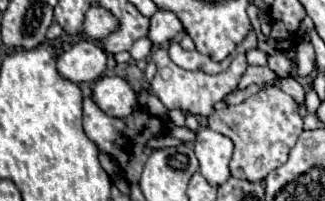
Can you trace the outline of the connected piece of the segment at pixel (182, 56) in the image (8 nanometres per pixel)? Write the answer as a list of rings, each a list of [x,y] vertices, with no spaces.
[[[170,43],[168,53],[170,53],[170,59],[172,59],[178,67],[190,69],[190,71],[200,69],[200,71],[210,73],[210,75],[216,75],[216,73],[226,71],[228,65],[230,65],[230,61],[232,61],[230,57],[224,59],[224,61],[212,61],[208,55],[202,55],[200,51],[186,51],[186,49],[182,49],[180,43]]]

